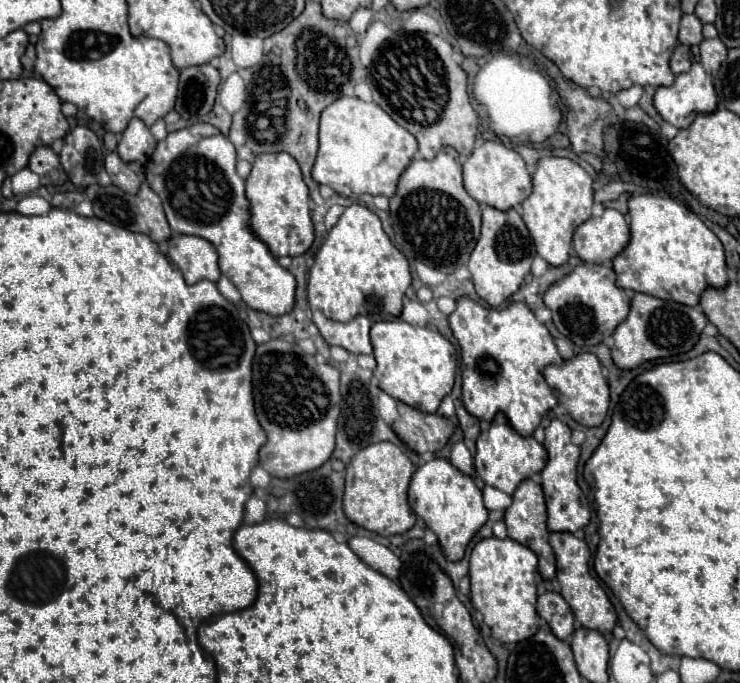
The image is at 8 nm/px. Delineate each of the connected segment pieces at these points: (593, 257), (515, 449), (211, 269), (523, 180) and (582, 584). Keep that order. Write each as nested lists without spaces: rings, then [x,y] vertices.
[[[607,208],[603,216],[583,222],[573,236],[573,248],[581,260],[603,264],[613,260],[629,244],[629,224],[617,210]]]
[[[497,414],[497,418],[491,422],[489,430],[481,432],[477,438],[477,454],[475,454],[475,470],[477,476],[481,476],[481,480],[487,486],[499,488],[505,494],[513,494],[515,488],[527,478],[533,476],[537,472],[541,472],[547,464],[547,450],[535,442],[533,436],[519,436],[505,420],[503,414]]]
[[[173,234],[163,248],[167,258],[183,272],[187,284],[195,284],[203,278],[211,282],[219,280],[221,270],[217,266],[217,250],[205,238]]]
[[[485,142],[483,146],[473,150],[473,154],[463,164],[463,182],[471,198],[475,198],[479,204],[493,206],[501,212],[517,208],[525,198],[529,198],[529,192],[533,190],[525,160],[501,142]]]
[[[553,532],[549,538],[549,544],[557,556],[557,580],[561,584],[561,596],[571,606],[575,618],[585,628],[597,630],[601,634],[613,632],[613,628],[617,626],[617,614],[615,614],[613,604],[607,598],[605,590],[599,586],[597,579],[589,572],[589,548],[587,548],[587,544],[569,532]]]

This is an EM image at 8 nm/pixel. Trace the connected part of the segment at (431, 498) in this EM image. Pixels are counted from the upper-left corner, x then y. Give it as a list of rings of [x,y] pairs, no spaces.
[[[443,458],[429,460],[413,474],[409,486],[409,504],[413,512],[423,518],[425,526],[435,532],[445,558],[451,562],[457,562],[465,556],[471,538],[487,522],[487,508],[483,504],[481,490],[469,476],[461,474],[449,460]]]

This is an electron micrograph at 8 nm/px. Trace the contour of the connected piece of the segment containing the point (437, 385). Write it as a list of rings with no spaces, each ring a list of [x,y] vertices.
[[[397,318],[391,322],[377,322],[371,326],[371,344],[375,348],[375,360],[377,360],[377,368],[375,368],[375,378],[379,380],[379,388],[383,392],[387,392],[391,398],[405,402],[421,412],[427,414],[435,414],[441,400],[451,392],[453,388],[453,380],[455,380],[455,368],[457,368],[457,358],[455,358],[455,346],[435,328],[421,328],[421,326],[413,326],[407,324],[405,320]]]

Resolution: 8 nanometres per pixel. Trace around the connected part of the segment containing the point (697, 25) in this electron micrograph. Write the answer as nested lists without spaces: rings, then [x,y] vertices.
[[[685,14],[679,26],[679,42],[681,44],[701,44],[701,20],[697,20],[695,14]]]

